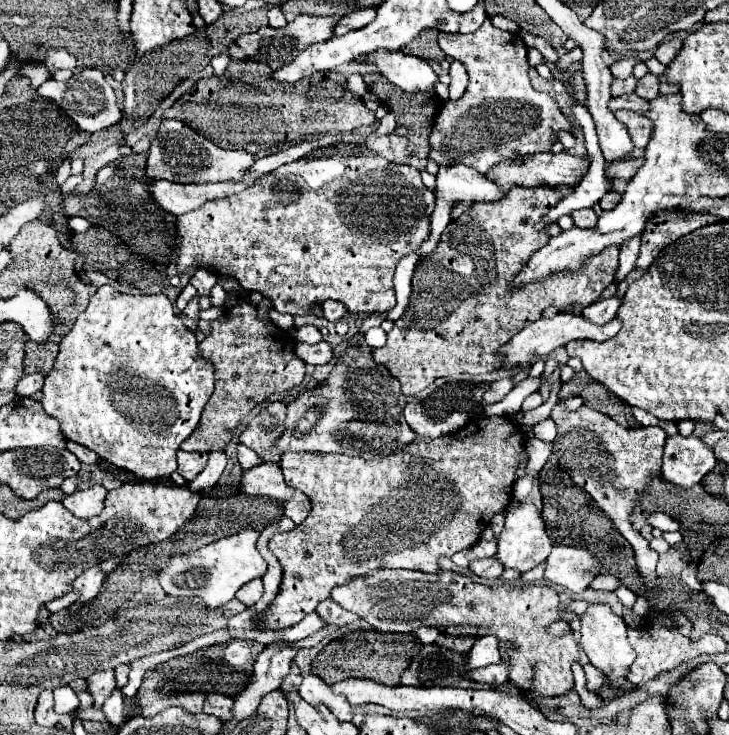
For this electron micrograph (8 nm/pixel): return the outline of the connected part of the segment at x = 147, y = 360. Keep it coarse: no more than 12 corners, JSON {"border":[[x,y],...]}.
{"border":[[103,285],[41,405],[67,439],[169,477],[213,363],[157,295]]}

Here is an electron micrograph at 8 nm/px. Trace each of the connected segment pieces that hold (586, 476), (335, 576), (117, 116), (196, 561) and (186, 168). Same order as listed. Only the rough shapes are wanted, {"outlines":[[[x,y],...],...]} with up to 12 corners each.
{"outlines":[[[555,405],[553,453],[631,543],[655,591],[659,555],[631,515],[667,433]],[[509,415],[377,459],[285,453],[287,629],[345,579],[439,571],[513,501]],[[99,69],[37,91],[55,101],[77,129],[95,133],[123,119]],[[259,532],[231,537],[159,563],[161,587],[231,601],[261,579],[267,563]],[[177,119],[151,143],[145,175],[179,183],[241,181],[255,163]]]}

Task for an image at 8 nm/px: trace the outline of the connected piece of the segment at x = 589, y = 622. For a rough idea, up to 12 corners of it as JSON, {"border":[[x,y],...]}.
{"border":[[607,603],[581,615],[579,647],[621,685],[635,651]]}

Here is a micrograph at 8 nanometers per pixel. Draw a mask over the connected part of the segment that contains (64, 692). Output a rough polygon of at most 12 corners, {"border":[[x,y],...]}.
{"border":[[69,685],[53,689],[55,711],[73,713],[79,705]]}

